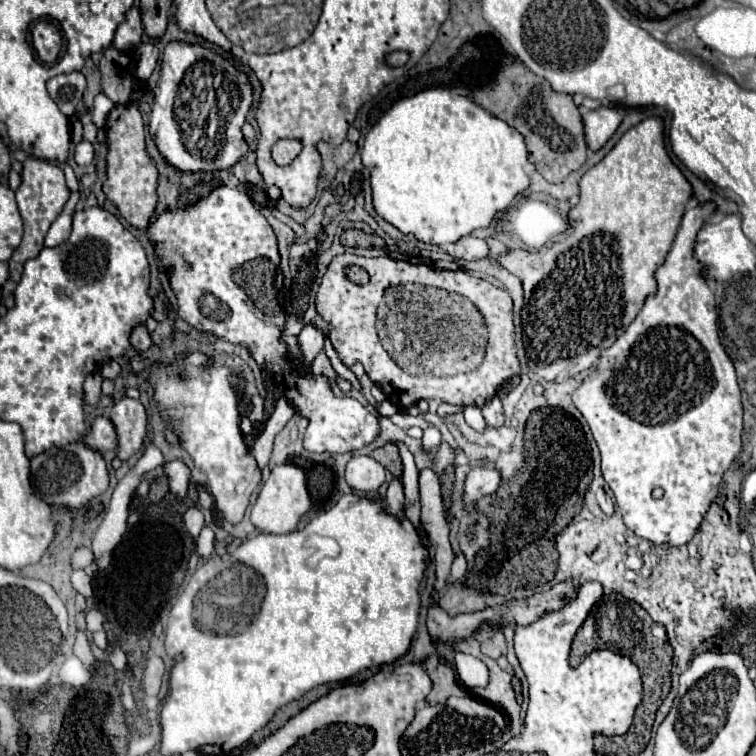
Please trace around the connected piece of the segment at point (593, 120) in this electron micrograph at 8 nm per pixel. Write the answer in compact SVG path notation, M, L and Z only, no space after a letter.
M600 106L584 114L584 132L588 146L592 150L600 150L618 130L620 122L622 122L622 112L614 106Z

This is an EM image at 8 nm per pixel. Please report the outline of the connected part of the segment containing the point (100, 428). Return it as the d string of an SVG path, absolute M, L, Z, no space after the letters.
M98 416L92 424L92 432L84 436L84 444L90 444L90 448L100 452L114 450L118 446L118 434L112 420L106 416Z

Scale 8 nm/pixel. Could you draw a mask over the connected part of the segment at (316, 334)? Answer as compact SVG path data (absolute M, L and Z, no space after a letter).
M308 322L308 324L302 328L302 332L300 332L298 340L300 340L300 346L302 346L304 356L306 356L308 360L312 360L312 358L322 350L322 346L324 346L324 340L326 340L326 338L324 338L322 330L320 330L316 324Z

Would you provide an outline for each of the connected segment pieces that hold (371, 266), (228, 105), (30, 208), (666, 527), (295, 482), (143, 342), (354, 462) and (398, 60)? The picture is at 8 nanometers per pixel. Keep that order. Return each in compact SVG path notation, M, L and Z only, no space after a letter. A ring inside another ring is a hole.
M340 254L336 256L318 290L316 296L316 310L322 314L324 320L330 322L330 342L334 350L338 352L338 358L346 364L346 360L360 360L366 374L370 380L384 392L384 396L398 406L400 410L410 408L418 400L440 400L448 404L458 404L458 406L478 406L482 408L500 388L504 382L508 382L514 376L520 376L522 366L518 360L516 352L516 342L514 342L514 314L512 314L512 298L508 296L506 290L496 288L494 284L476 278L468 274L466 270L440 270L432 264L412 264L408 260L396 260L390 256L378 256L378 258L362 258L356 254ZM348 266L360 266L370 274L370 284L366 286L356 286L348 280L346 268ZM406 282L416 282L416 284L426 284L426 286L436 286L436 288L446 288L452 292L458 292L466 296L470 302L478 306L482 316L486 316L486 326L490 328L490 344L486 346L486 360L482 362L482 368L478 372L468 372L466 376L444 376L444 378L434 378L434 376L410 376L390 360L388 352L382 348L376 326L377 305L384 296L384 290L390 284L406 284Z
M168 42L154 90L148 132L164 160L180 172L230 170L248 154L242 126L252 108L248 74L222 54L190 42Z
M28 158L24 162L22 186L16 190L16 202L18 202L22 222L24 222L24 236L22 236L22 242L16 248L14 256L10 258L10 278L14 282L18 282L22 278L24 262L38 256L38 252L44 248L44 236L46 236L50 224L60 216L64 204L68 202L68 196L70 196L70 190L66 186L62 168L58 168L46 160L38 160L38 158Z
M708 200L702 204L696 204L694 208L686 210L684 218L682 218L682 226L678 230L678 236L674 240L674 246L666 258L666 262L658 268L656 272L656 280L658 280L658 292L656 296L650 296L644 304L644 308L640 310L640 314L636 316L636 320L630 324L630 328L626 328L626 332L616 340L614 346L610 346L606 352L602 352L600 356L600 364L590 370L590 374L586 376L586 380L580 384L580 388L574 392L574 406L582 412L582 416L586 418L594 440L600 448L602 454L602 474L604 480L608 482L608 486L614 492L616 504L624 516L624 524L640 538L650 540L652 544L660 546L660 544L670 544L674 548L688 544L696 530L700 528L710 504L714 502L714 498L718 496L720 490L720 482L724 472L730 468L730 464L734 462L734 458L740 454L742 444L742 396L740 396L740 388L738 388L738 380L736 380L736 372L734 372L734 364L730 360L730 356L726 354L724 346L720 344L720 336L718 336L718 314L716 314L716 302L714 302L714 292L710 288L710 280L704 276L704 268L702 262L696 260L694 256L694 244L696 244L696 234L700 232L700 228L706 224L706 220L716 212L716 202ZM648 416L676 416L674 420L668 422L660 422L660 424L648 424ZM654 488L662 488L664 494L660 498L654 498L652 492Z
M278 464L272 468L270 478L264 482L258 500L252 508L250 520L256 528L262 528L262 532L272 534L288 534L296 528L298 520L310 510L312 500L306 486L306 472L294 464Z
M146 326L134 328L134 332L132 332L132 344L134 344L136 348L140 348L140 350L148 350L148 348L152 346L152 340L150 340L150 336L148 336Z
M354 456L346 464L346 482L358 492L374 492L384 482L384 466L372 456Z
M396 50L396 52L390 52L388 56L386 56L386 64L388 66L392 66L392 68L398 68L398 66L404 66L406 62L408 62L408 54L406 52L402 52L402 50Z

